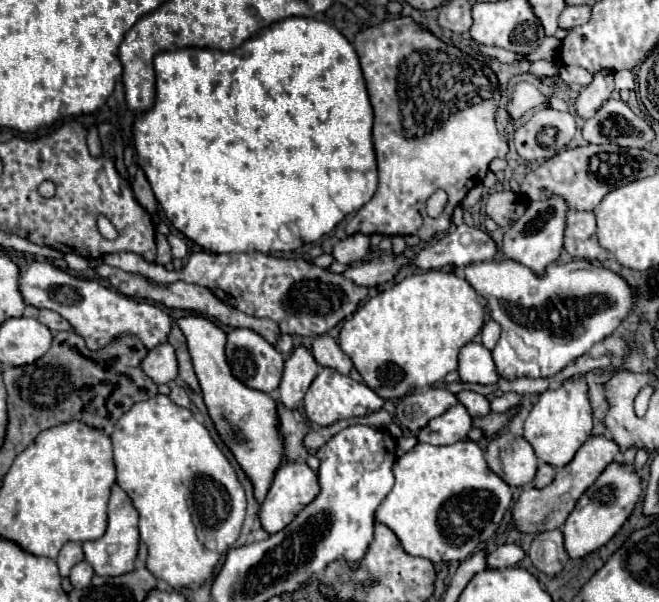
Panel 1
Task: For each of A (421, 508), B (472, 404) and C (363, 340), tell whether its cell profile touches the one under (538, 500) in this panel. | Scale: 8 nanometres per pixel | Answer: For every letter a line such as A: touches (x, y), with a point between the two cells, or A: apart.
A: touches (511, 504)
B: apart
C: apart

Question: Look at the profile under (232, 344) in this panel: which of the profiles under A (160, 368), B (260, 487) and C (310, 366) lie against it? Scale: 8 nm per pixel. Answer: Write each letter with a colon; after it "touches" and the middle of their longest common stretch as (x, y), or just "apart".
A: apart
B: touches (237, 378)
C: touches (281, 375)

